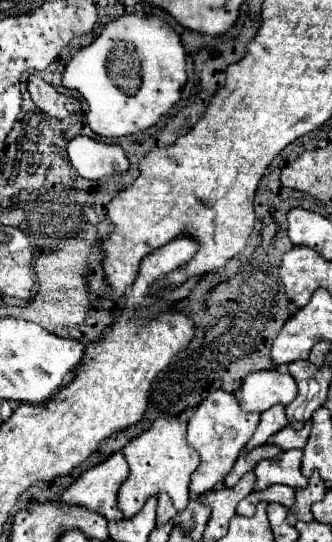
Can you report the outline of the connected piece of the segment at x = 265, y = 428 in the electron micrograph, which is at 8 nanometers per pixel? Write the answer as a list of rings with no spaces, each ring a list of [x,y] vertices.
[[[274,405],[274,407],[270,407],[268,411],[264,411],[264,413],[260,415],[260,425],[258,425],[256,433],[252,435],[252,439],[246,443],[246,449],[252,451],[254,447],[264,445],[264,443],[270,439],[270,435],[274,435],[276,431],[280,431],[280,429],[286,427],[286,425],[288,425],[288,421],[286,421],[286,417],[284,417],[284,405]]]

